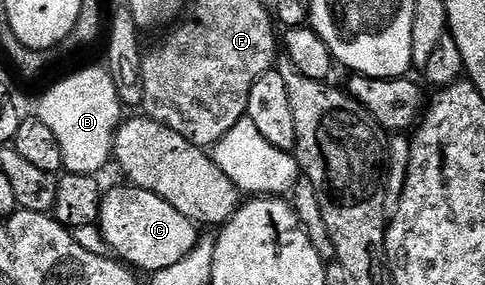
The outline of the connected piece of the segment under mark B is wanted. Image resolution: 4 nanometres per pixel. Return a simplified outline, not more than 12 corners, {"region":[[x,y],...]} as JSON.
{"region":[[106,68],[37,101],[68,173],[102,174],[125,117]]}

